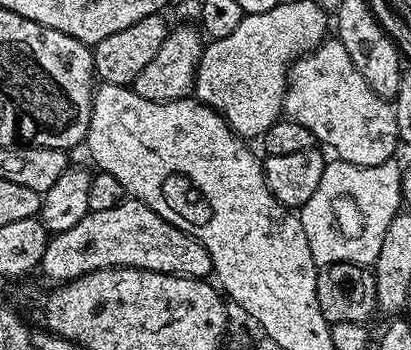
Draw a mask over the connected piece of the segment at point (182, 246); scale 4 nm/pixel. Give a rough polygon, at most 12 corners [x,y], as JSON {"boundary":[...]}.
{"boundary":[[140,201],[55,234],[52,283],[99,269],[204,279],[212,260]]}

